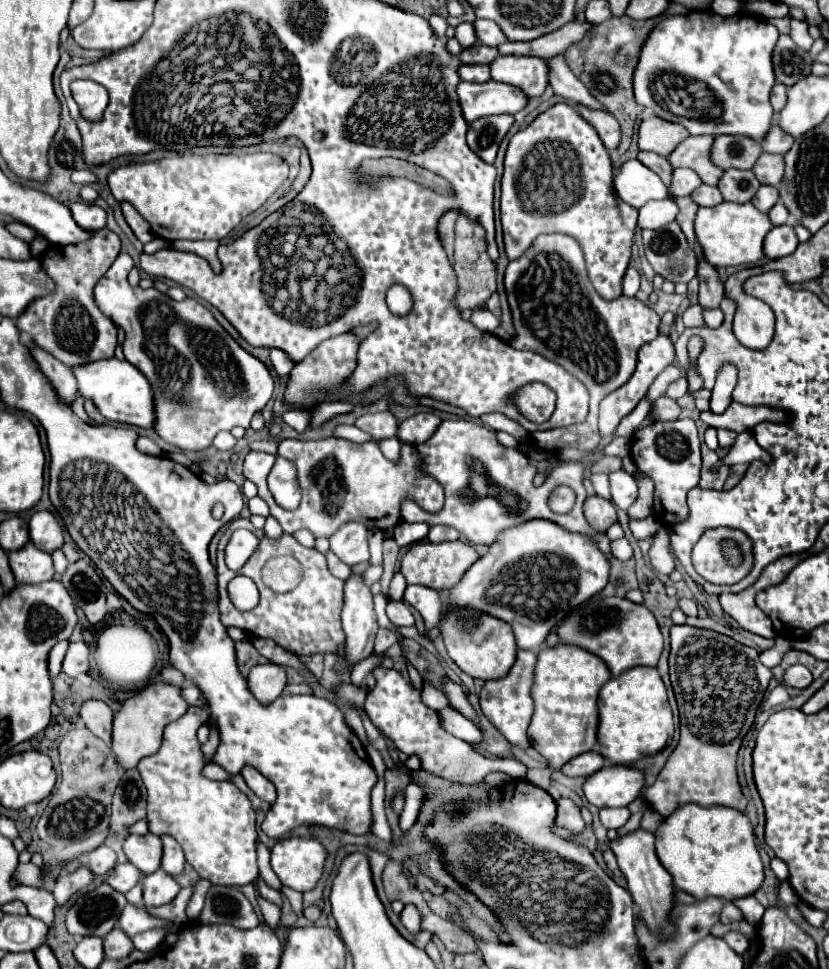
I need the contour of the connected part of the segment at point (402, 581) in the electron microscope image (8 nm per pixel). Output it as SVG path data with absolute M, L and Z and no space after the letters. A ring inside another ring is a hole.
M398 570L392 578L392 584L390 584L390 592L388 592L388 598L390 600L402 600L402 594L406 590L406 578L402 576L402 572Z

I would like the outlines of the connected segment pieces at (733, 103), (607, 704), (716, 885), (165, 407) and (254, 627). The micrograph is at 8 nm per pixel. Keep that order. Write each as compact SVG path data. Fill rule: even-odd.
M694 10L688 14L666 16L650 30L640 48L632 78L634 98L658 118L682 124L692 136L718 136L728 132L730 136L746 136L762 142L774 126L774 110L768 102L768 94L776 82L772 68L776 42L776 26L750 14L724 18L710 10ZM716 78L722 84L716 84ZM710 98L710 110L698 112L696 102ZM660 100L664 100L666 106L662 106Z
M632 668L628 672L622 672L616 678L610 678L598 696L598 752L610 762L610 764L632 764L640 756L650 756L660 752L668 740L672 738L674 722L672 722L672 710L666 698L664 682L656 668Z
M684 804L676 808L654 834L658 860L672 876L674 886L692 894L696 900L708 896L736 900L754 894L764 880L754 826L740 810L728 806L706 808L700 804Z
M120 254L110 266L110 270L96 284L94 302L104 316L108 316L116 326L124 330L126 342L122 348L124 348L126 360L134 364L144 376L148 376L152 384L152 390L156 394L154 430L162 436L162 440L182 450L196 450L196 446L210 446L214 436L220 430L232 430L234 426L250 428L250 420L254 412L262 410L274 392L274 378L268 366L256 356L252 356L250 352L246 352L216 322L212 312L204 308L198 300L186 298L182 302L176 302L168 294L158 292L156 288L150 288L150 290L144 290L140 286L132 288L126 280L130 270L132 270L132 258L128 254Z
M236 518L228 524L224 536L220 538L218 544L218 606L220 606L220 622L224 626L236 626L246 630L250 636L260 636L260 638L270 638L274 640L278 646L282 646L284 650L292 652L294 656L312 656L312 654L338 654L338 648L344 644L344 630L340 626L340 610L342 610L342 586L344 582L336 576L330 574L328 566L326 566L326 558L322 552L318 552L316 548L306 548L302 544L298 544L290 534L282 534L280 538L272 540L264 534L264 530L256 530L250 520L244 518ZM238 528L246 528L252 534L256 534L258 538L258 548L256 552L250 556L250 560L238 570L232 572L226 568L224 564L224 546L230 540L232 532ZM278 554L290 554L294 558L300 560L302 570L304 570L304 578L302 582L294 588L294 592L286 592L286 594L276 594L270 588L264 586L264 582L260 580L260 570L264 566L264 562L270 556L278 556ZM234 576L248 576L256 582L258 590L260 590L260 602L254 610L250 612L242 612L238 608L234 608L234 604L230 602L228 594L226 594L226 584L234 578Z

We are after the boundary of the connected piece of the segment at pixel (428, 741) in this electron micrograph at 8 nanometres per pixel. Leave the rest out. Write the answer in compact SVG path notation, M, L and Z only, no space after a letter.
M378 666L372 670L372 676L376 678L376 684L366 696L366 706L364 706L366 716L386 738L394 742L394 746L400 752L404 752L406 756L418 756L422 770L460 784L476 784L492 770L500 770L513 778L526 776L528 768L522 762L478 754L468 742L448 734L440 726L438 712L426 708L420 702L420 692L414 686L410 686L406 680L400 680L394 668Z

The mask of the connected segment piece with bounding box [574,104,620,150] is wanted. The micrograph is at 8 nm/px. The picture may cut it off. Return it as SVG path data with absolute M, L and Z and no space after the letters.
M574 104L574 108L578 110L578 114L582 118L586 118L586 122L590 122L596 128L600 140L604 142L604 146L608 150L618 146L618 142L620 142L620 124L616 122L616 118L612 118L612 114L608 114L606 110L592 110L592 108L580 106L580 104Z

